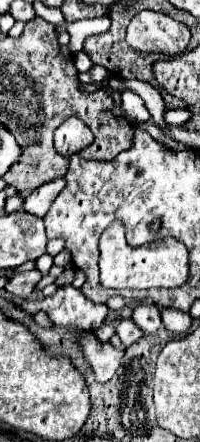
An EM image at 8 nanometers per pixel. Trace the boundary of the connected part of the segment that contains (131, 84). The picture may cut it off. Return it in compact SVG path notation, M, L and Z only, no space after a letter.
M110 77L108 79L108 85L118 91L118 93L124 93L124 91L132 91L136 95L140 95L144 99L144 105L146 109L150 111L152 115L152 121L156 125L166 125L164 121L164 99L162 95L150 85L150 83L144 83L144 81L138 81L138 79L120 79L120 77Z

